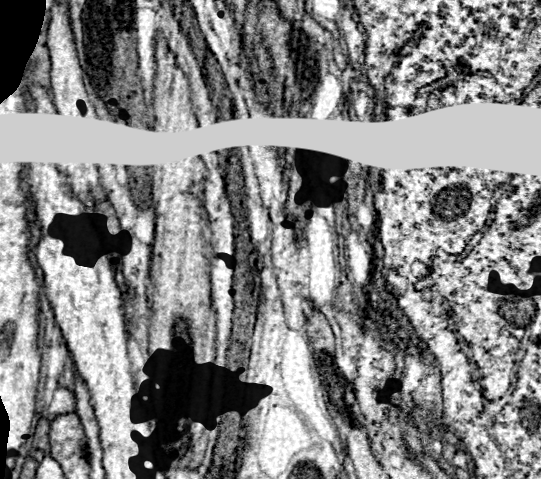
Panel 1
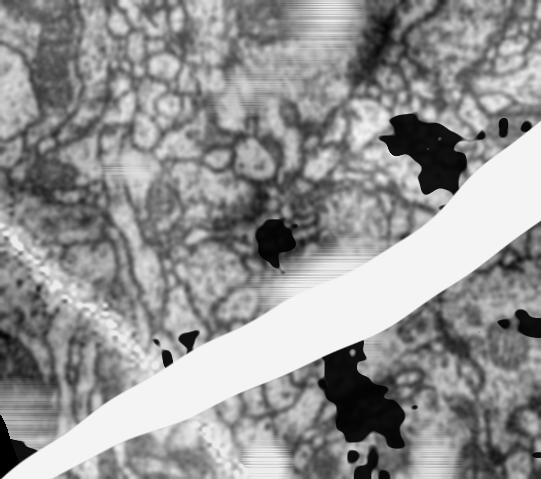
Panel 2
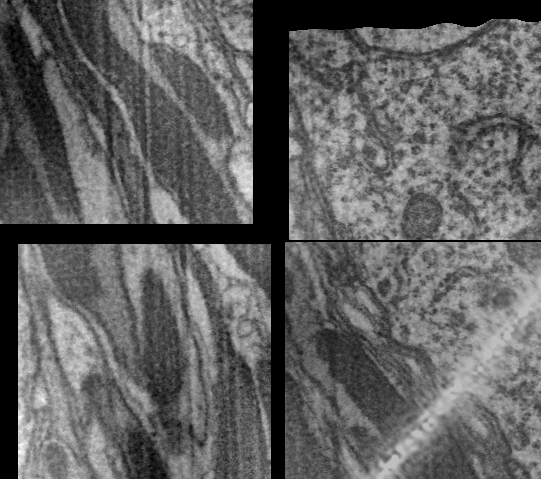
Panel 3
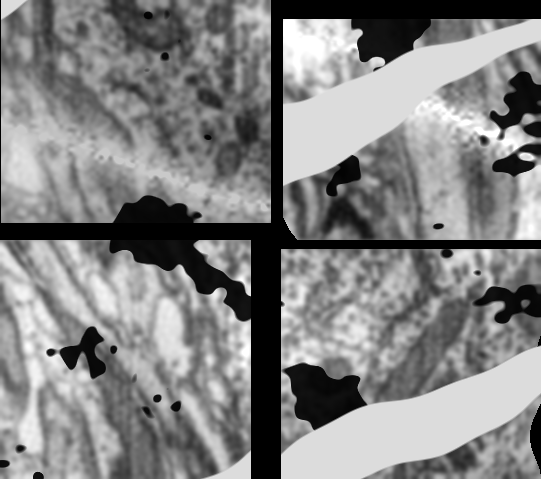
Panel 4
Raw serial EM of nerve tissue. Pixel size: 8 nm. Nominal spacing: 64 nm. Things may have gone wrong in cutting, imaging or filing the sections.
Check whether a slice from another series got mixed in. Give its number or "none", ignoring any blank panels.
2

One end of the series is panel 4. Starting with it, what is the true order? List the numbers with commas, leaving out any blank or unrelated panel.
4, 1, 3

